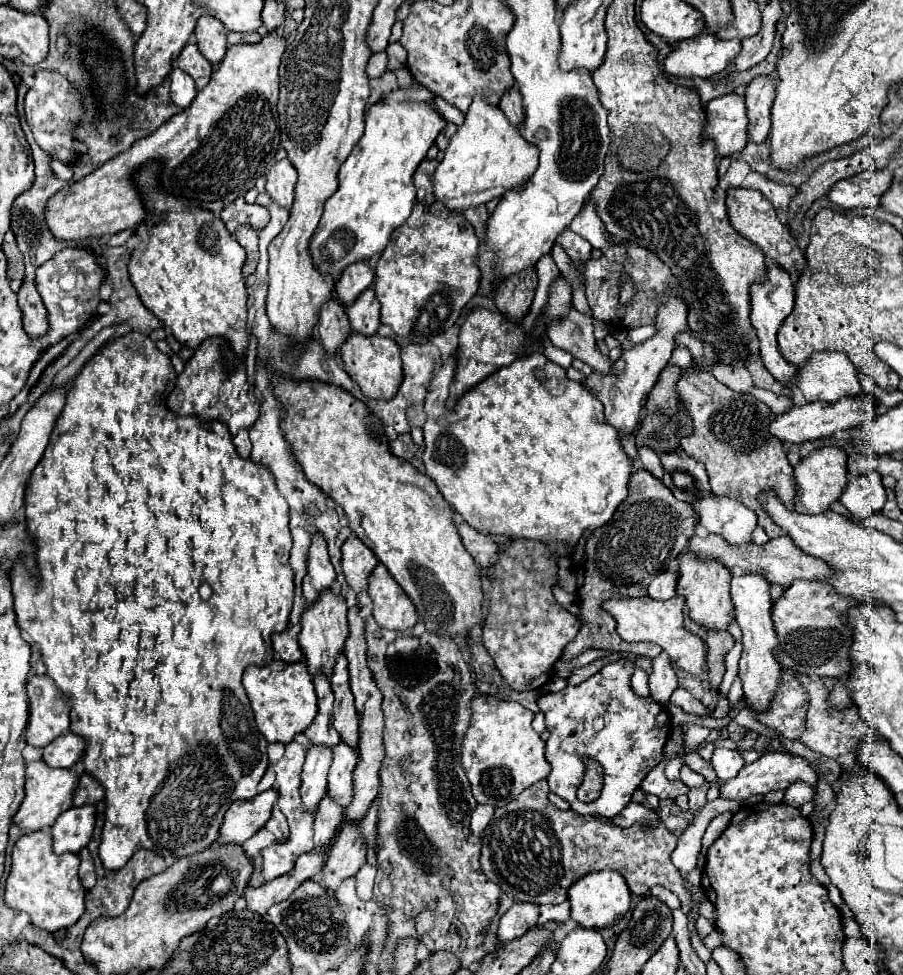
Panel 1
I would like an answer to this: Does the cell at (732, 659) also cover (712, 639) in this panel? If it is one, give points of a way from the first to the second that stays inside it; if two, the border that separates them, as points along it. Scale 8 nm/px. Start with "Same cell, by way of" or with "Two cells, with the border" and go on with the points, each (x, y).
Two cells, with the border (719, 691), (720, 685), (723, 681), (724, 674), (726, 672), (725, 658), (727, 654), (729, 654), (729, 652), (732, 651), (736, 642)

